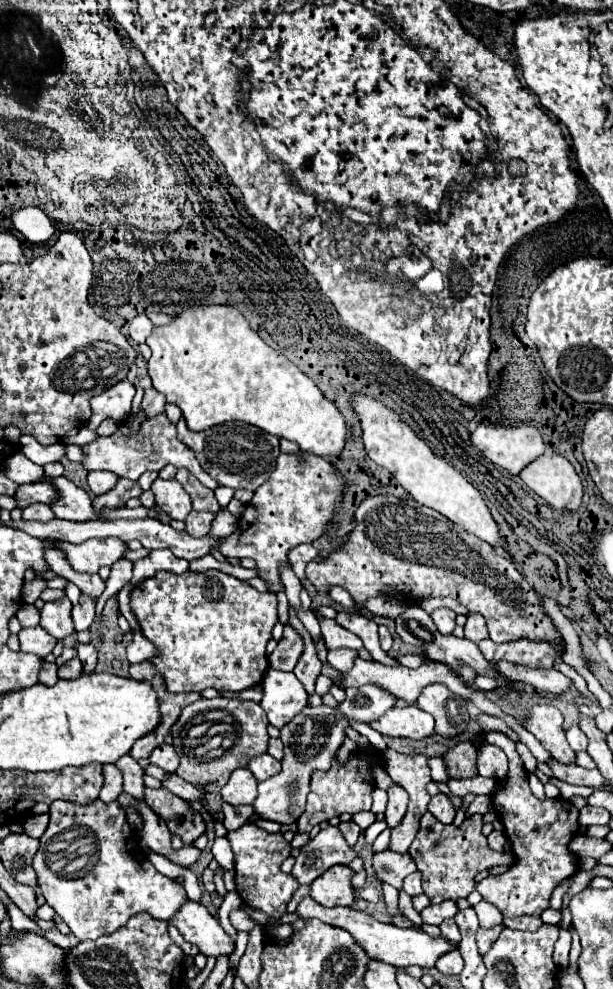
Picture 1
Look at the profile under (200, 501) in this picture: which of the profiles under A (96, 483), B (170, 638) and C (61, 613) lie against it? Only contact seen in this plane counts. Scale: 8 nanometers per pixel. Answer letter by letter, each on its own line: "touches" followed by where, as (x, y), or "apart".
A: apart
B: apart
C: apart

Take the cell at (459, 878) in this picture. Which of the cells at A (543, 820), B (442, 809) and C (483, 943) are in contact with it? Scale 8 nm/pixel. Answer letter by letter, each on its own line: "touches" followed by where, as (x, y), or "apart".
A: touches (512, 856)
B: touches (437, 818)
C: apart

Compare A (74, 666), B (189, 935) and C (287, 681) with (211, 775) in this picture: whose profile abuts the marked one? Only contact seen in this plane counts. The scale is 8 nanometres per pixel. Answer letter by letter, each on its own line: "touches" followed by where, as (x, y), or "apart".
A: apart
B: apart
C: touches (264, 712)

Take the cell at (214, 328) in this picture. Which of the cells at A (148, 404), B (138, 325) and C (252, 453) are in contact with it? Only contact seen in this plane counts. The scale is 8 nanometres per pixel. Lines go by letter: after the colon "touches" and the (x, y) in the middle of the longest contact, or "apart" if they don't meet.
A: touches (161, 393)
B: touches (149, 335)
C: touches (228, 421)

